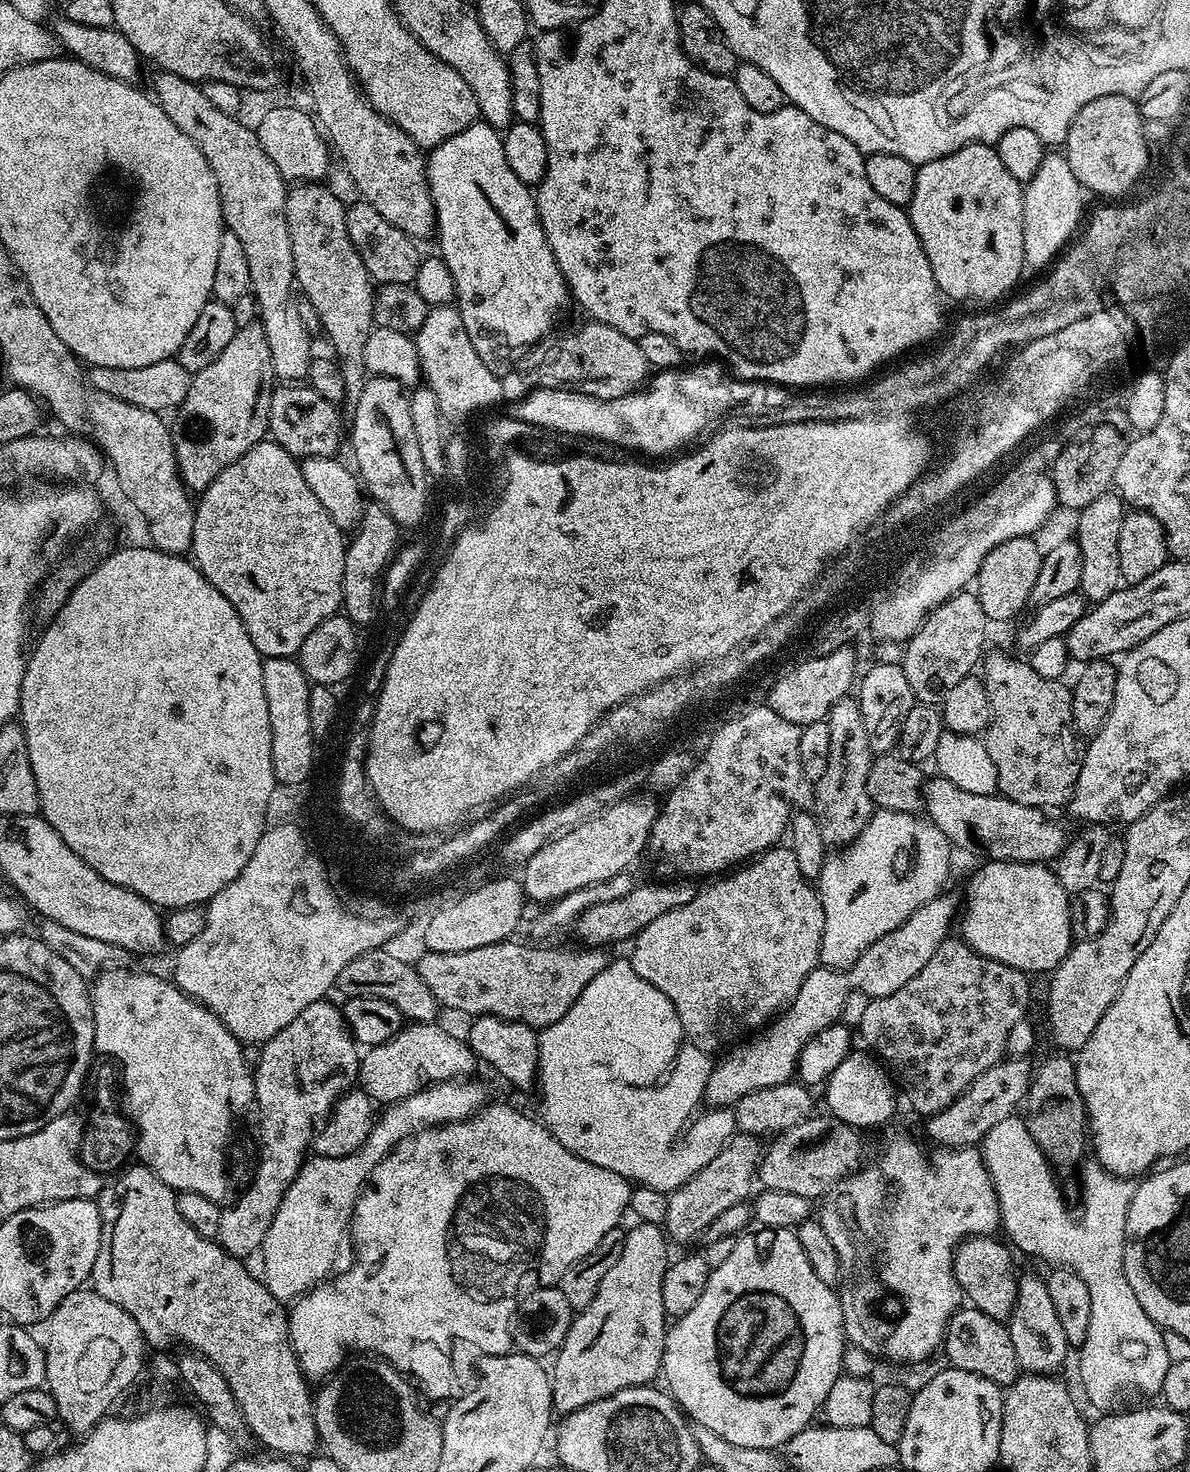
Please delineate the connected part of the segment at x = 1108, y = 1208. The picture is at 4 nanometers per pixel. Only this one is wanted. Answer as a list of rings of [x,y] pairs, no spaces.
[[[1013,1114],[1002,1118],[1002,1122],[998,1122],[998,1126],[994,1126],[988,1133],[984,1135],[982,1141],[982,1155],[984,1165],[990,1174],[990,1178],[994,1182],[994,1190],[998,1198],[998,1206],[1000,1207],[1000,1222],[1002,1225],[1003,1235],[1006,1237],[1007,1243],[1013,1249],[1021,1248],[1024,1252],[1029,1252],[1032,1256],[1041,1256],[1044,1260],[1049,1260],[1049,1265],[1063,1266],[1065,1268],[1073,1268],[1082,1278],[1082,1282],[1086,1282],[1086,1291],[1090,1294],[1090,1326],[1086,1326],[1086,1338],[1078,1346],[1080,1352],[1080,1384],[1084,1387],[1084,1396],[1099,1411],[1104,1414],[1111,1413],[1113,1410],[1119,1409],[1123,1400],[1128,1400],[1131,1396],[1153,1396],[1155,1397],[1162,1390],[1162,1382],[1166,1379],[1166,1370],[1172,1365],[1173,1360],[1166,1354],[1166,1342],[1164,1341],[1164,1332],[1150,1318],[1150,1314],[1146,1314],[1146,1310],[1142,1310],[1142,1302],[1138,1302],[1134,1290],[1130,1290],[1130,1282],[1126,1282],[1126,1266],[1124,1265],[1124,1239],[1126,1238],[1126,1218],[1130,1210],[1130,1202],[1136,1193],[1137,1181],[1132,1178],[1122,1176],[1111,1176],[1101,1164],[1088,1162],[1083,1165],[1084,1168],[1084,1205],[1080,1208],[1080,1216],[1071,1216],[1068,1208],[1064,1205],[1064,1196],[1060,1193],[1060,1188],[1056,1185],[1057,1177],[1054,1175],[1054,1169],[1048,1163],[1048,1159],[1042,1154],[1042,1150],[1038,1146],[1038,1142],[1034,1142],[1034,1138],[1030,1134],[1027,1123],[1023,1119],[1019,1120],[1019,1115]]]

